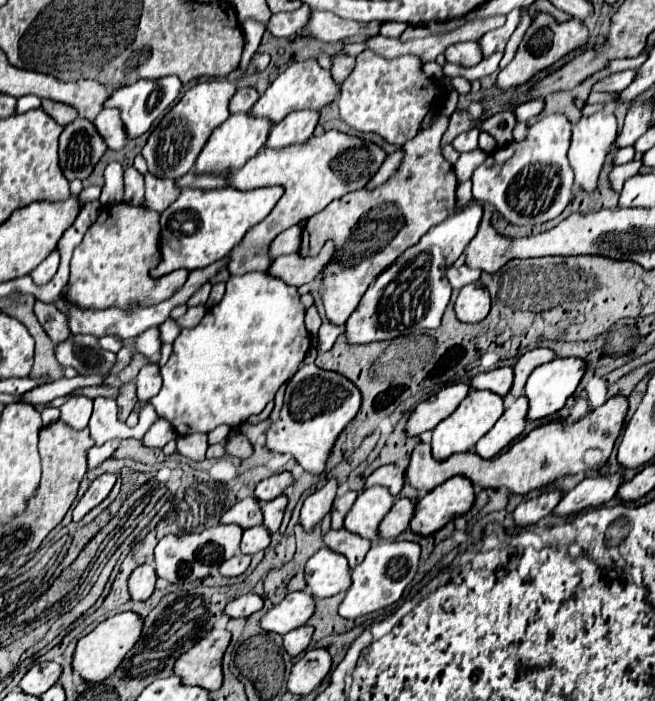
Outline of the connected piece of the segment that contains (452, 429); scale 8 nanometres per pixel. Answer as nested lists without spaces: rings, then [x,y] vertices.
[[[486,390],[468,392],[468,396],[456,406],[456,410],[434,428],[434,432],[432,432],[432,456],[438,460],[446,460],[450,454],[472,450],[474,444],[478,442],[478,438],[484,436],[496,424],[496,420],[502,416],[502,412],[504,412],[502,396],[486,392]]]

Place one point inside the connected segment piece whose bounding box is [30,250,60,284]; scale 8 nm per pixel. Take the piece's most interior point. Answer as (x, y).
(41, 274)

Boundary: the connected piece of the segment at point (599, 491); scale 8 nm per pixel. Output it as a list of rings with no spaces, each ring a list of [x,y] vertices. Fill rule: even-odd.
[[[610,472],[586,478],[564,496],[564,500],[554,508],[554,516],[568,516],[584,508],[602,506],[616,496],[622,482],[624,482],[622,474],[610,474]]]

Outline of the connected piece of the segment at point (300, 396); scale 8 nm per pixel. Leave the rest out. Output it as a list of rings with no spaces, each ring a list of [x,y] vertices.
[[[302,364],[290,378],[284,394],[280,418],[266,430],[266,448],[278,454],[290,454],[304,470],[322,474],[330,448],[338,438],[338,432],[356,416],[360,408],[360,392],[336,372],[326,372],[316,364]]]

